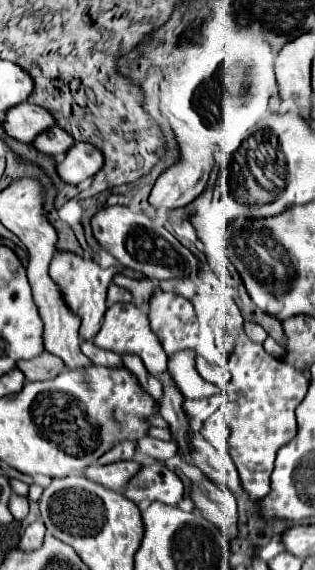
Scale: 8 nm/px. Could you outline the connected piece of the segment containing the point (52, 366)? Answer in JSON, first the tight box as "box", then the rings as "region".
{"box":[17,351,65,381],"region":[[[43,351],[39,357],[35,359],[29,359],[29,361],[19,361],[17,367],[25,373],[27,381],[45,381],[45,379],[53,379],[57,377],[65,363],[57,357],[57,355],[51,355],[47,351]]]}

